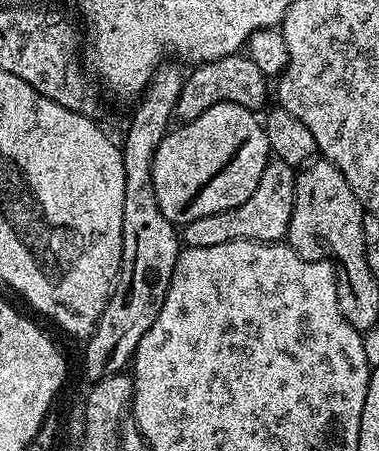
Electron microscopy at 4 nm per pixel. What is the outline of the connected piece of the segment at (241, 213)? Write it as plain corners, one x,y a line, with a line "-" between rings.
277,156
271,157
264,168
260,184
256,184
256,192
252,192
252,196
248,196
244,204
185,223
180,230
181,241
192,248
212,248
212,244
228,244
228,240
281,243
290,232
297,179
295,167
289,166

